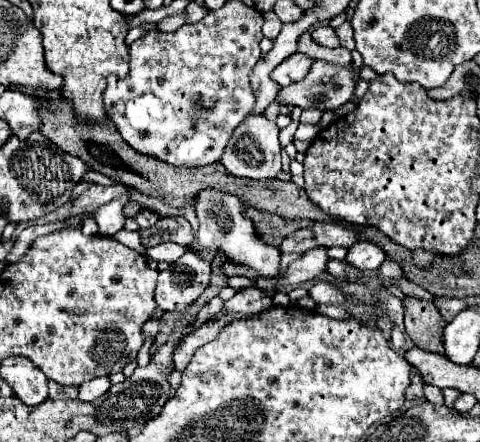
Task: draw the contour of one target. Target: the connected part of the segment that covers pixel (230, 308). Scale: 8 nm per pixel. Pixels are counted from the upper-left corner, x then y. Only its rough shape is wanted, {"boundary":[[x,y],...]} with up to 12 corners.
{"boundary":[[253,287],[239,289],[225,309],[227,313],[261,313],[271,307],[271,297],[263,297]]}

